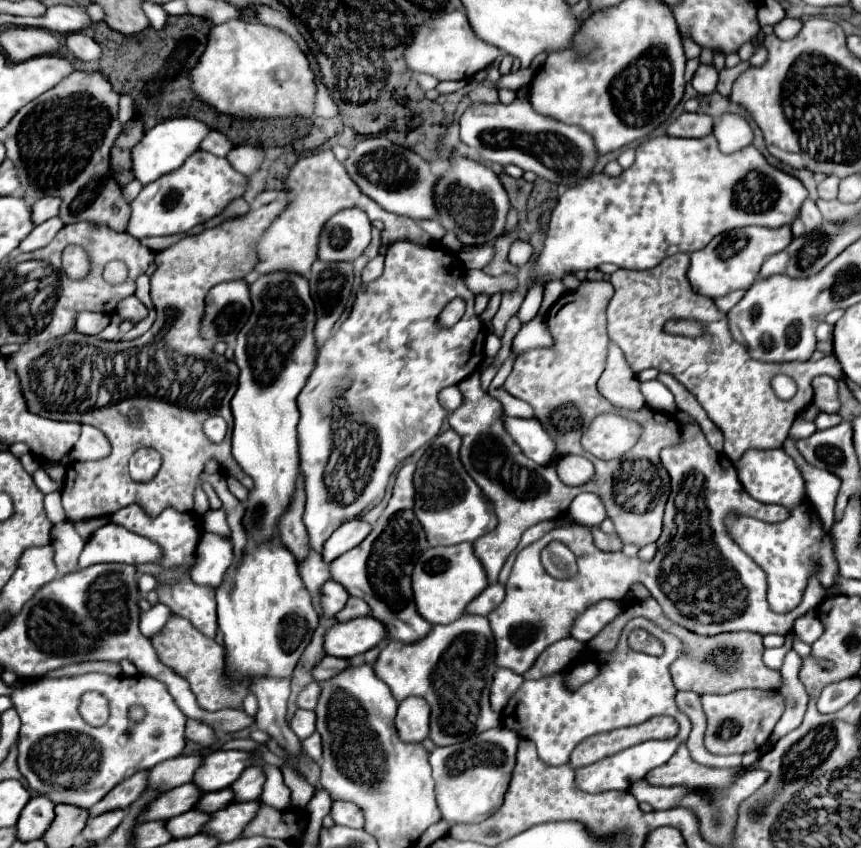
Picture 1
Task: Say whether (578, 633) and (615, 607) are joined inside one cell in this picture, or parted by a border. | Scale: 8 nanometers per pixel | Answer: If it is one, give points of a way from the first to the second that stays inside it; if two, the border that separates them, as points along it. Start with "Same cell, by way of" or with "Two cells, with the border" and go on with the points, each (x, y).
Same cell, by way of (577, 631), (592, 616)

